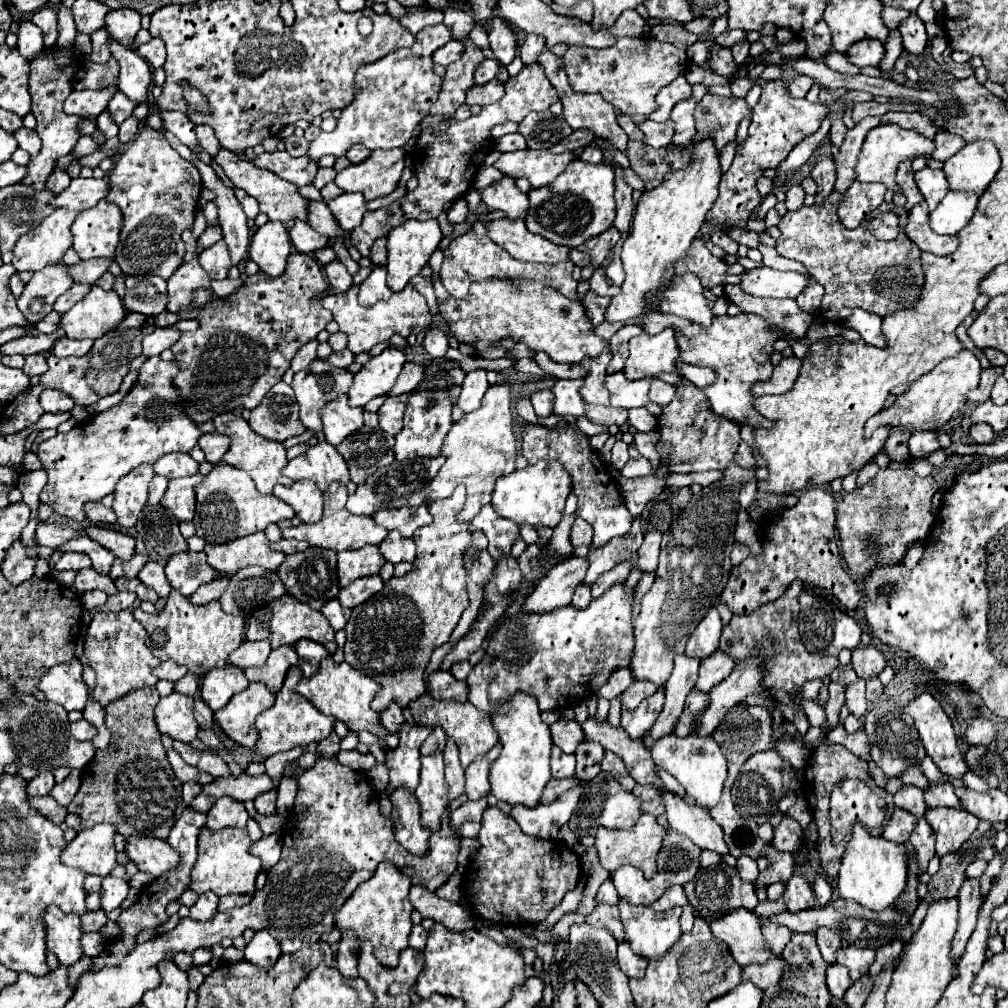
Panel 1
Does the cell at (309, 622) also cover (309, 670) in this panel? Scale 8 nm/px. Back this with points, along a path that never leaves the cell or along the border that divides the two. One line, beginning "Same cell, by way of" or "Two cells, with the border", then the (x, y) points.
Two cells, with the border (294, 645), (303, 639), (314, 640), (314, 642), (322, 644), (331, 655)

